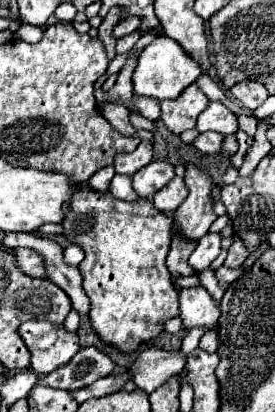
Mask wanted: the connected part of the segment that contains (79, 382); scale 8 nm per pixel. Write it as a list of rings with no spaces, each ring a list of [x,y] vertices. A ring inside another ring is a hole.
[[[86,347],[84,351],[78,351],[78,355],[74,355],[68,365],[62,365],[50,375],[40,377],[38,383],[66,391],[78,391],[98,381],[100,377],[108,377],[112,369],[114,363],[108,359],[108,355],[104,355],[96,347]]]

